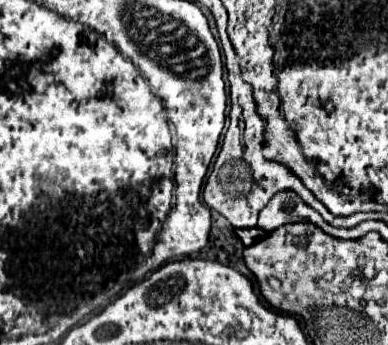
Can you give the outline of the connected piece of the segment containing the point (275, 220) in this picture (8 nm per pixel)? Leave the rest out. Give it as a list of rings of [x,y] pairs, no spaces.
[[[278,191],[268,201],[268,205],[260,211],[258,227],[264,231],[274,231],[280,225],[298,223],[298,221],[310,221],[314,225],[320,225],[320,229],[324,229],[324,231],[330,227],[318,211],[314,211],[308,203],[302,201],[302,197],[298,193]]]

